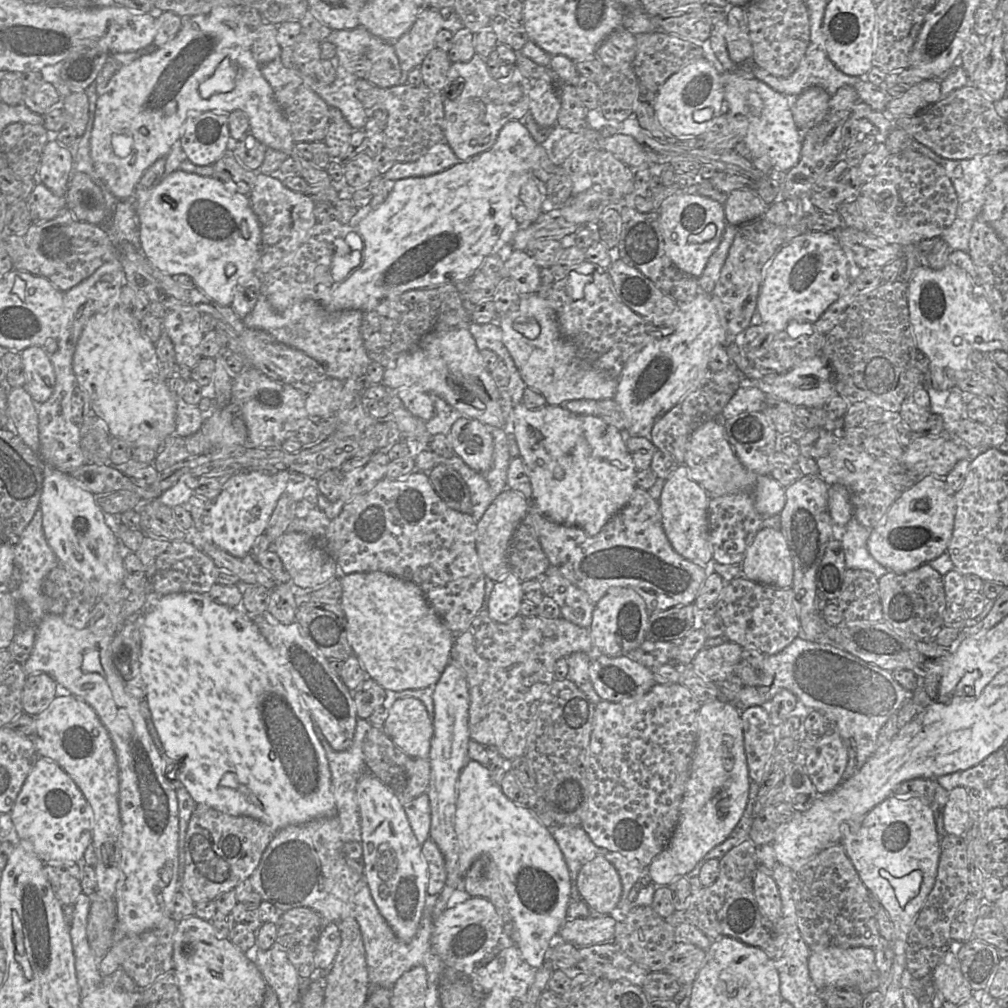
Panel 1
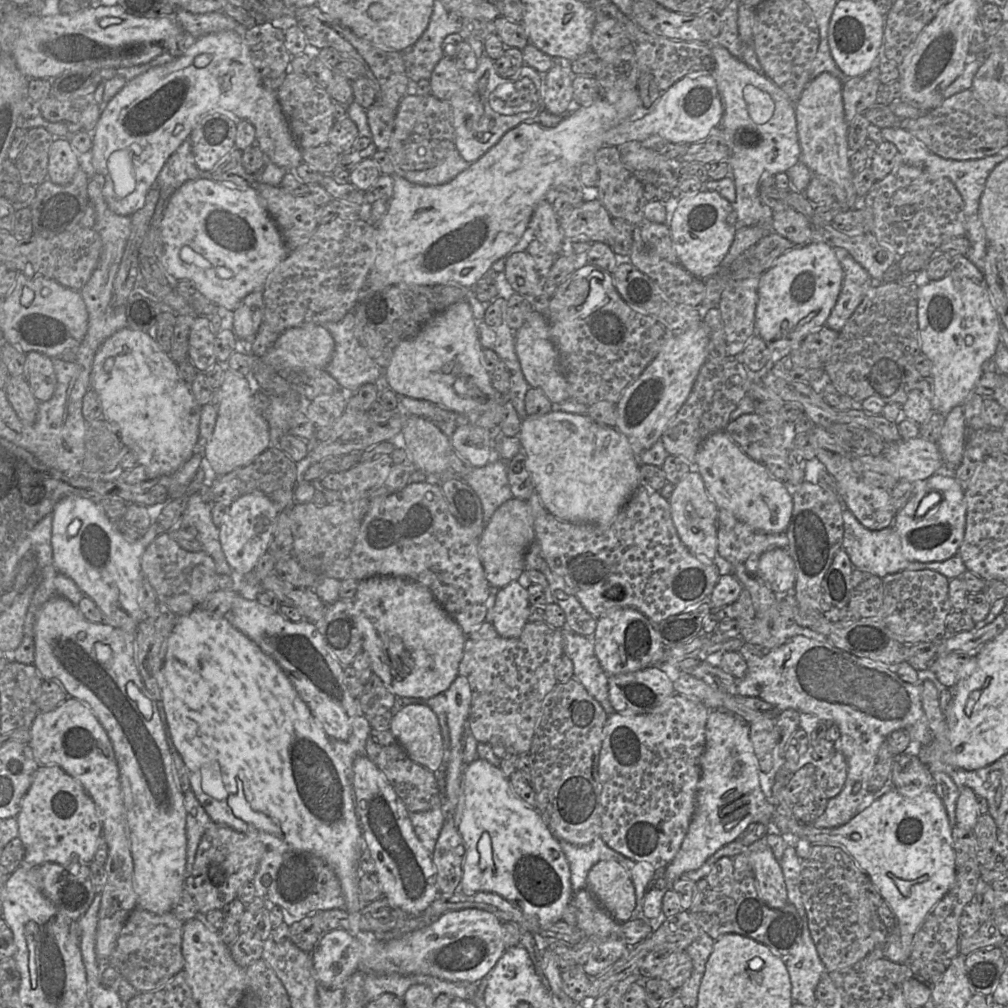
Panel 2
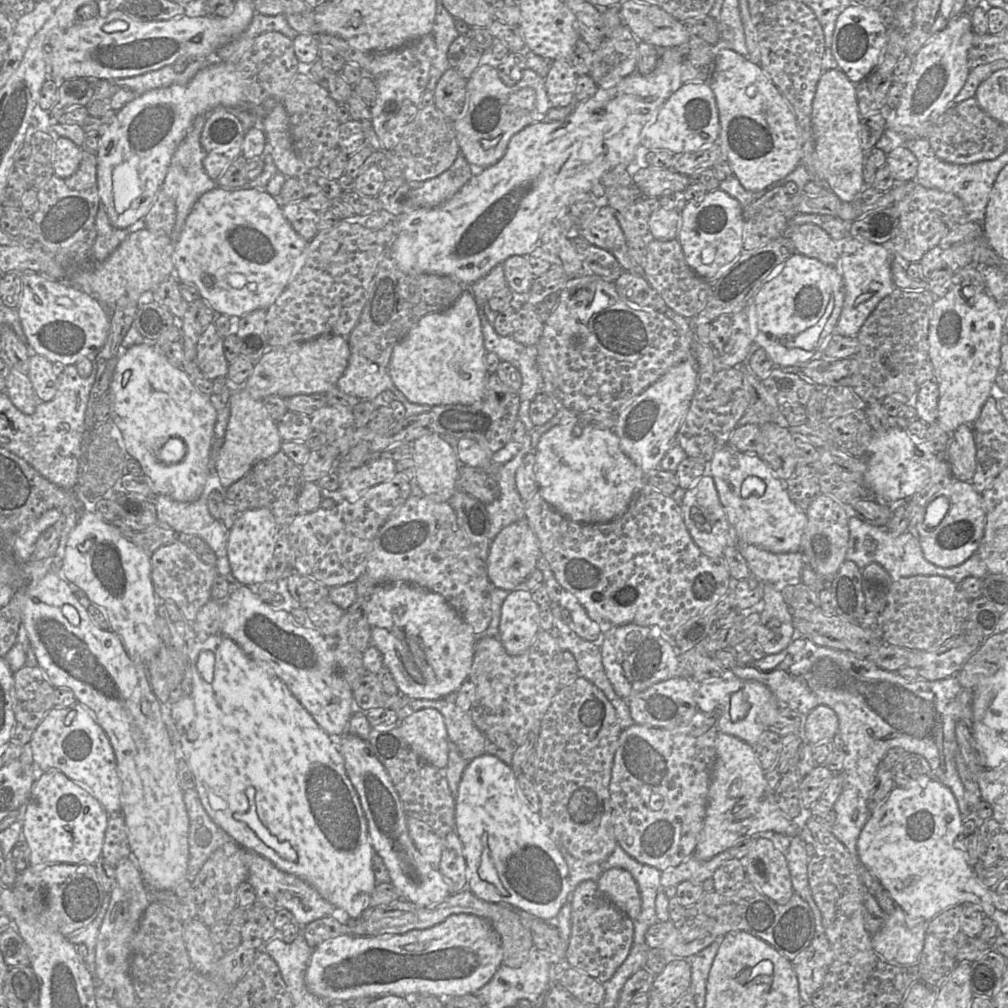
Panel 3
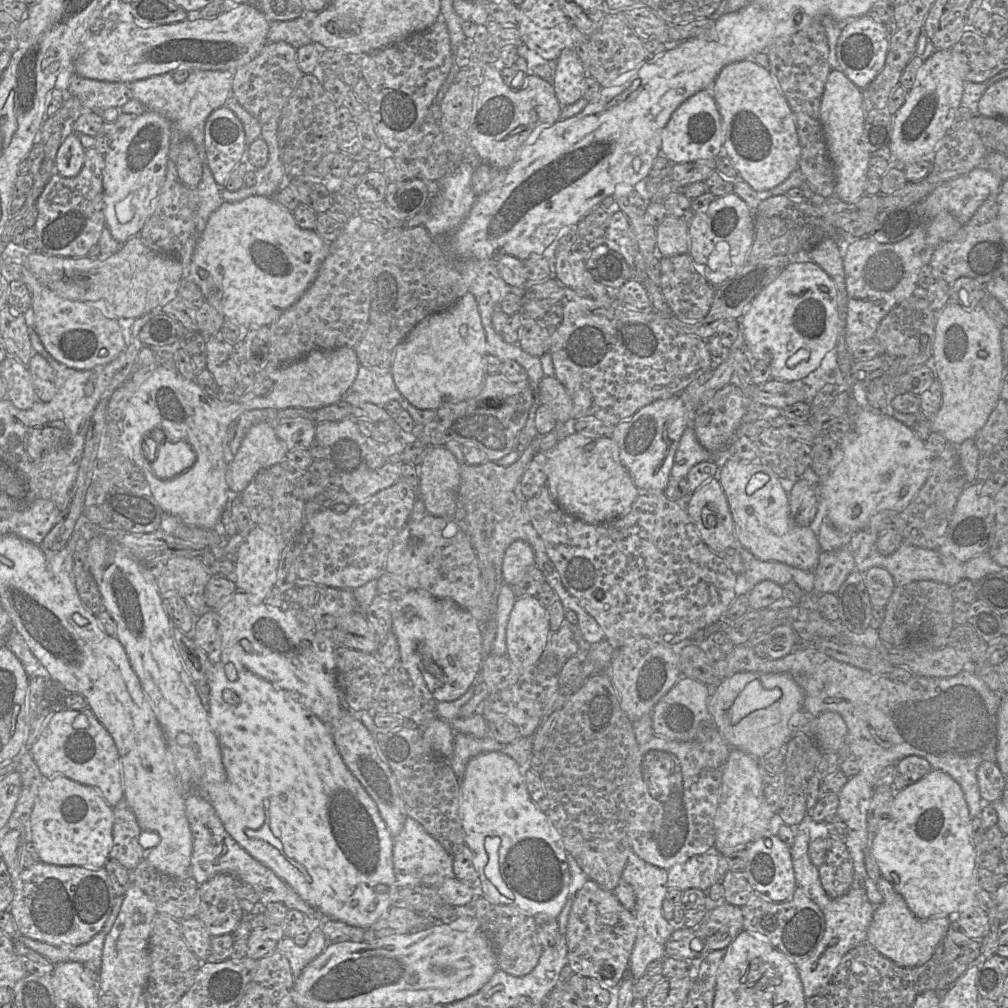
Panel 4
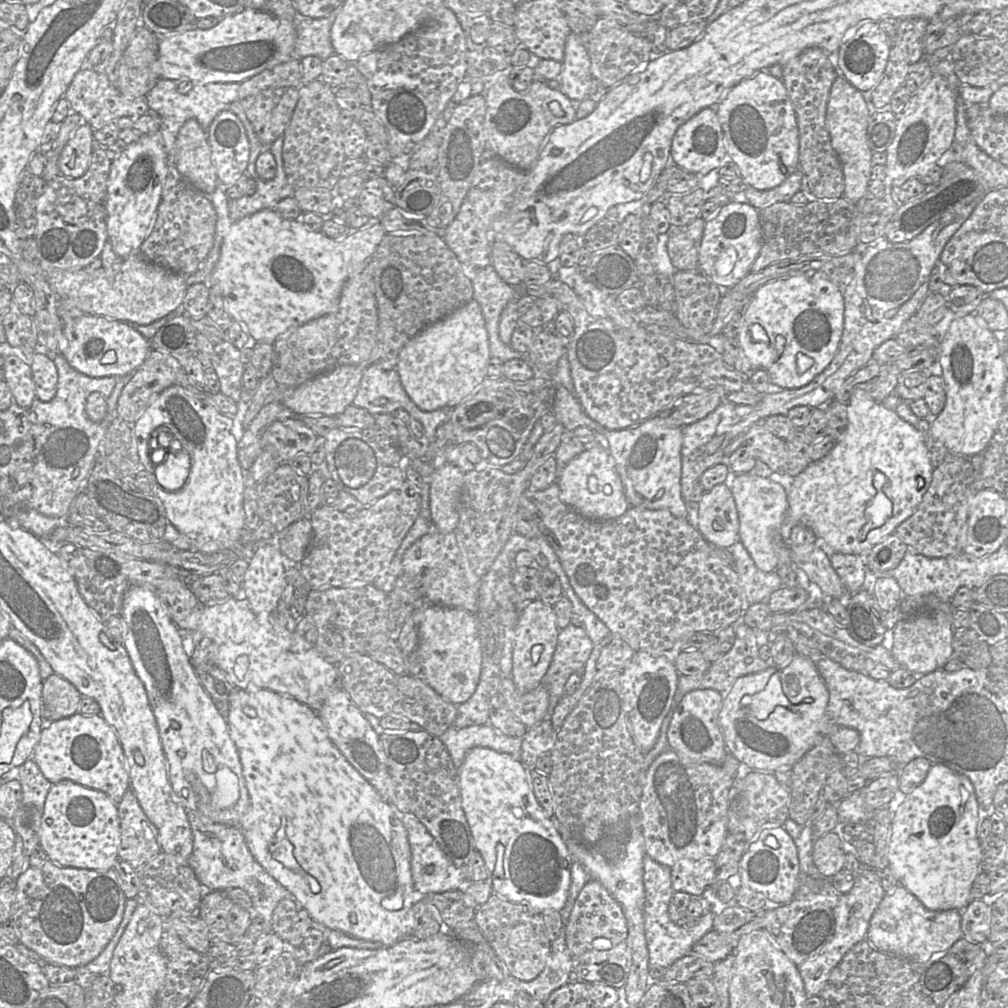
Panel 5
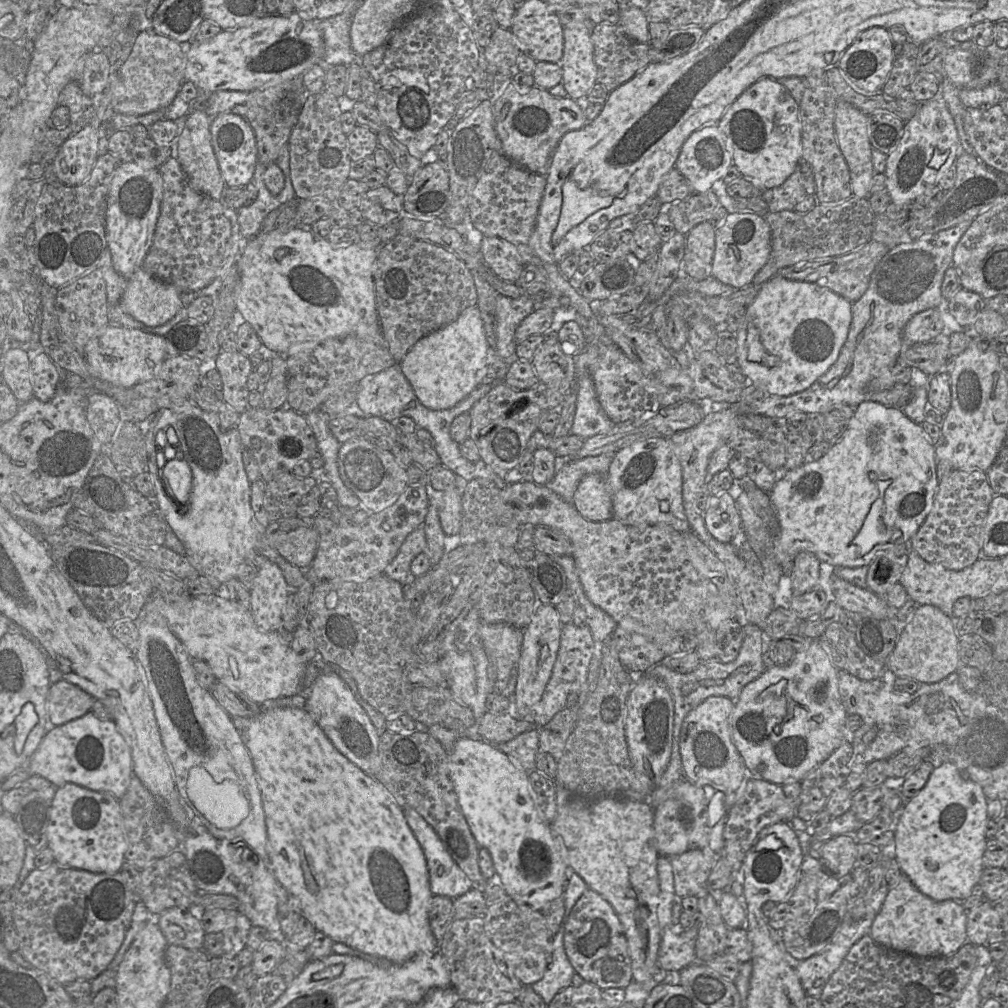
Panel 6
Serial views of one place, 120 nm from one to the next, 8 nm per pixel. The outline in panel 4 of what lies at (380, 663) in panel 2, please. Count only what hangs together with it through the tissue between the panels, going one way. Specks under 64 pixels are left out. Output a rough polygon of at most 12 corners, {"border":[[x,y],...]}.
{"border":[[411,589],[399,662],[424,699],[456,700],[480,672],[481,626]]}

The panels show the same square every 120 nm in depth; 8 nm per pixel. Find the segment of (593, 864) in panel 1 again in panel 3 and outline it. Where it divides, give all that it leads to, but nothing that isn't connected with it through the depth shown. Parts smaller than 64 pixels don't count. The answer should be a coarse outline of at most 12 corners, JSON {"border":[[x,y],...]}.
{"border":[[610,868],[599,889],[632,920],[641,912],[633,876]]}

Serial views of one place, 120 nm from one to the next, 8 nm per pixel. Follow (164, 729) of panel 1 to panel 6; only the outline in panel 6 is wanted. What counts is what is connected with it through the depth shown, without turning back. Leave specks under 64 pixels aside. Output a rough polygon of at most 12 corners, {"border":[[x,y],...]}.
{"border":[[305,708],[243,738],[268,869],[334,942],[438,951],[389,791]]}

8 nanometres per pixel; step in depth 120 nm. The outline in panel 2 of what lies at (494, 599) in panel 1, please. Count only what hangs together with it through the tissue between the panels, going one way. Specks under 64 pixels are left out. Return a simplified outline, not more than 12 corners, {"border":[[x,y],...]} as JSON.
{"border":[[527,584],[500,588],[493,626],[516,638],[528,620]]}

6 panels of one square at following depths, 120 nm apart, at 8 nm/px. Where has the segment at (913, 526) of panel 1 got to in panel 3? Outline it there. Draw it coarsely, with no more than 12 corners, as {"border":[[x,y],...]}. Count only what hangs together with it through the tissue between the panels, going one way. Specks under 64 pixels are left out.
{"border":[[957,479],[932,497],[949,503],[919,536],[924,557],[953,567],[984,535],[981,496]]}

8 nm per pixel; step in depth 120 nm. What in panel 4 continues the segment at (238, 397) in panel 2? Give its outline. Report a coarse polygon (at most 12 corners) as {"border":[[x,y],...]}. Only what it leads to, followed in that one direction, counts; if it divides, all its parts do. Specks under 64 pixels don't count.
{"border":[[271,423],[253,425],[226,471],[239,495],[287,452]]}

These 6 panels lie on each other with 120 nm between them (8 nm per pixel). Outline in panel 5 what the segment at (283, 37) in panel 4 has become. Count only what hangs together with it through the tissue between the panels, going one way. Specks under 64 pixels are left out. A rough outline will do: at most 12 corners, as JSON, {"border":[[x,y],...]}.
{"border":[[339,8],[324,18],[295,22],[293,56],[334,54],[331,27]]}

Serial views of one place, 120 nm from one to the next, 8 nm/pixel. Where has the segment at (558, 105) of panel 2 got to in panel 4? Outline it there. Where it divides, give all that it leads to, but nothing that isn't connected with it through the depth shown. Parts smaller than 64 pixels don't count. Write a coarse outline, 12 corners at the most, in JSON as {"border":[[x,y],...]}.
{"border":[[574,48],[555,61],[562,107],[583,98],[587,73]]}

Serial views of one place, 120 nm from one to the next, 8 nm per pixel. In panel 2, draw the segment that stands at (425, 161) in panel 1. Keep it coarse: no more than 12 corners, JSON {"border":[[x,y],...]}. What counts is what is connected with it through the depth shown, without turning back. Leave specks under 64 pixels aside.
{"border":[[454,149],[433,168],[394,172],[413,184],[451,181],[469,165]]}

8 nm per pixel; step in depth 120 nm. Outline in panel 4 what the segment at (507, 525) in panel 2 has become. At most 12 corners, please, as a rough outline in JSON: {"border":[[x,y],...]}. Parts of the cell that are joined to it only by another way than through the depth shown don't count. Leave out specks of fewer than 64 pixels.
{"border":[[514,541],[502,562],[504,584],[519,583],[534,565],[532,547]]}

